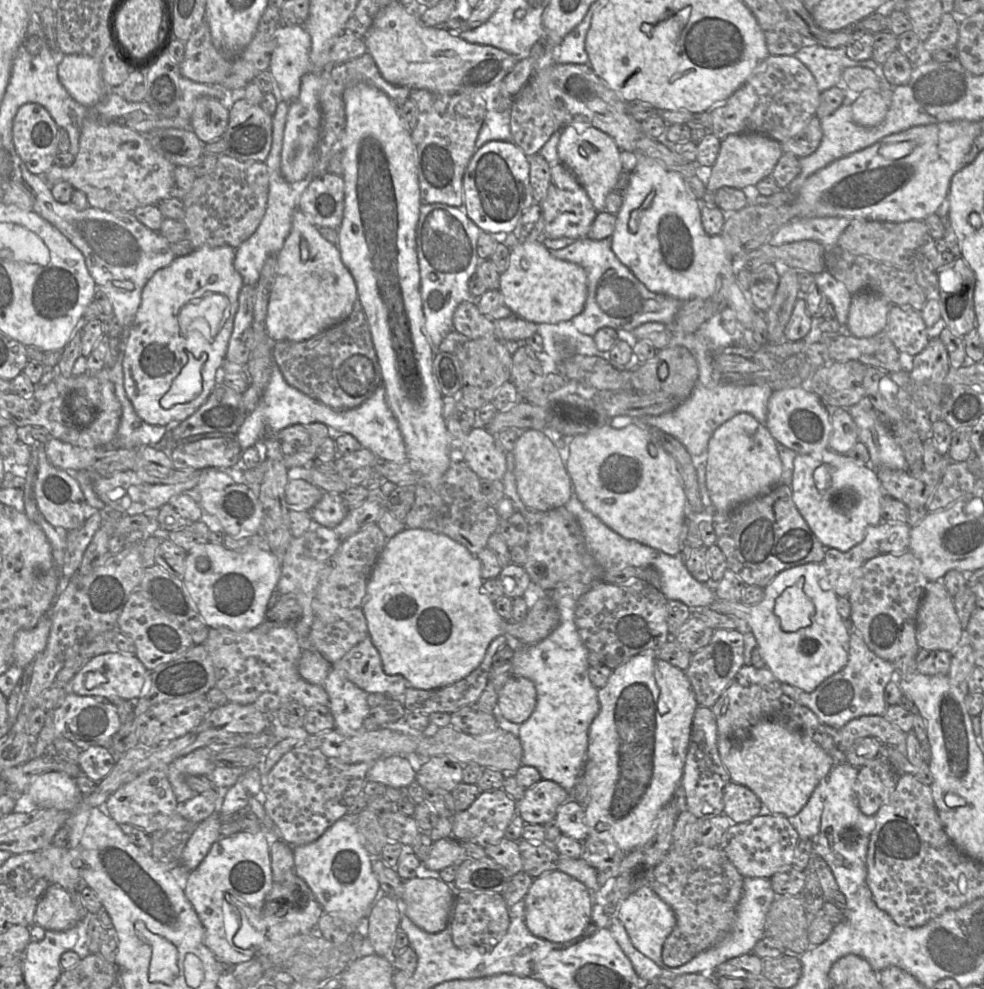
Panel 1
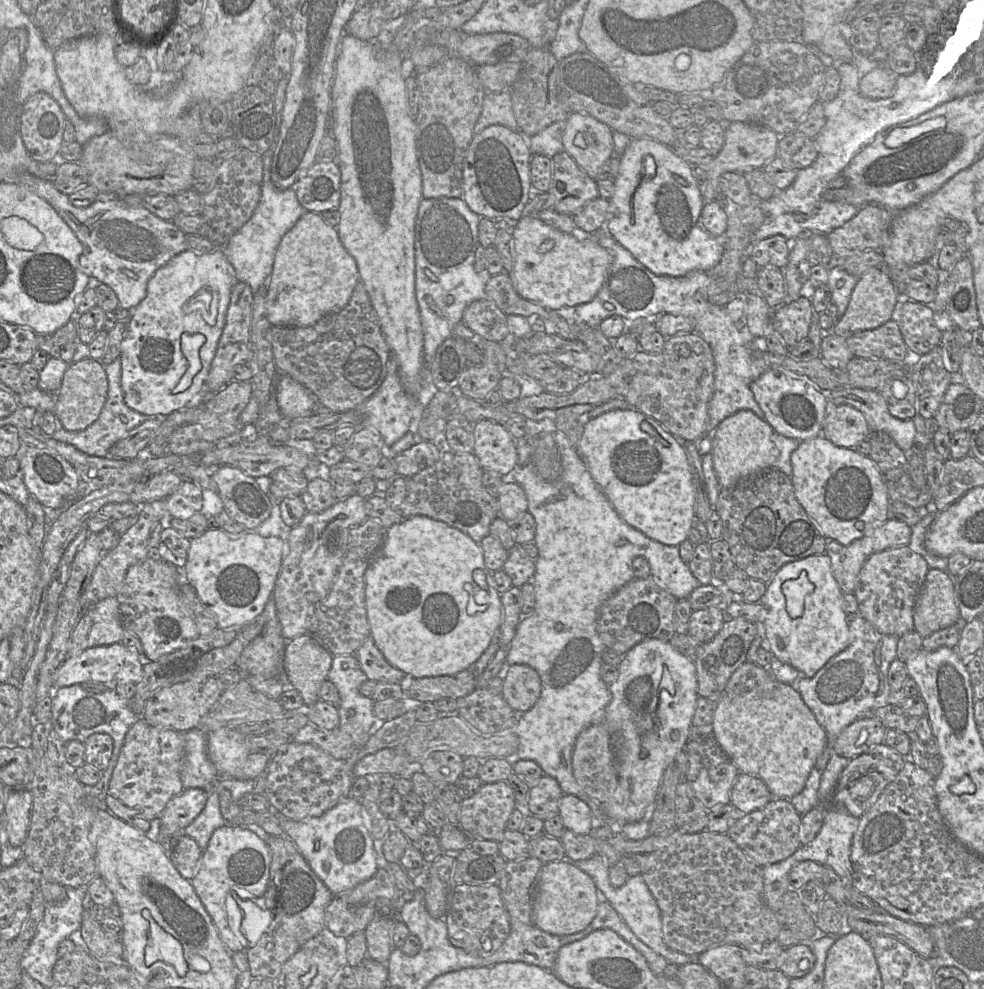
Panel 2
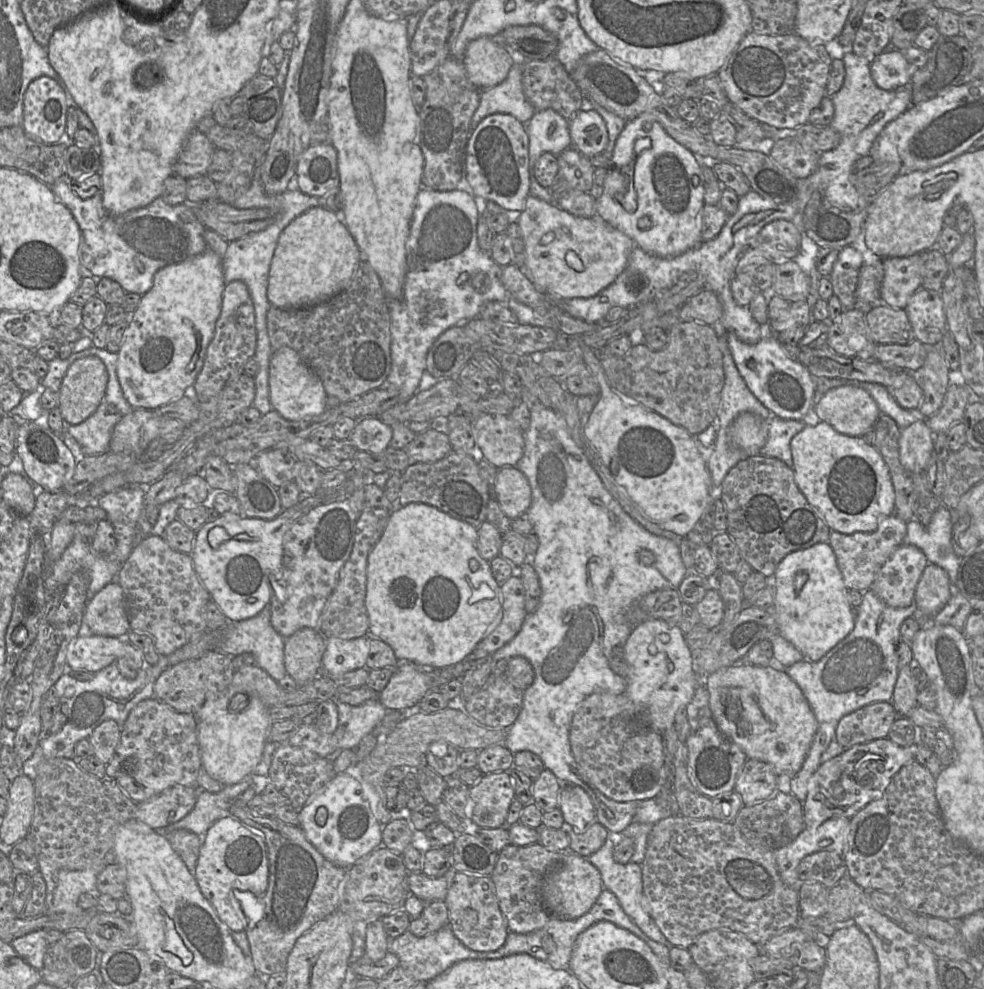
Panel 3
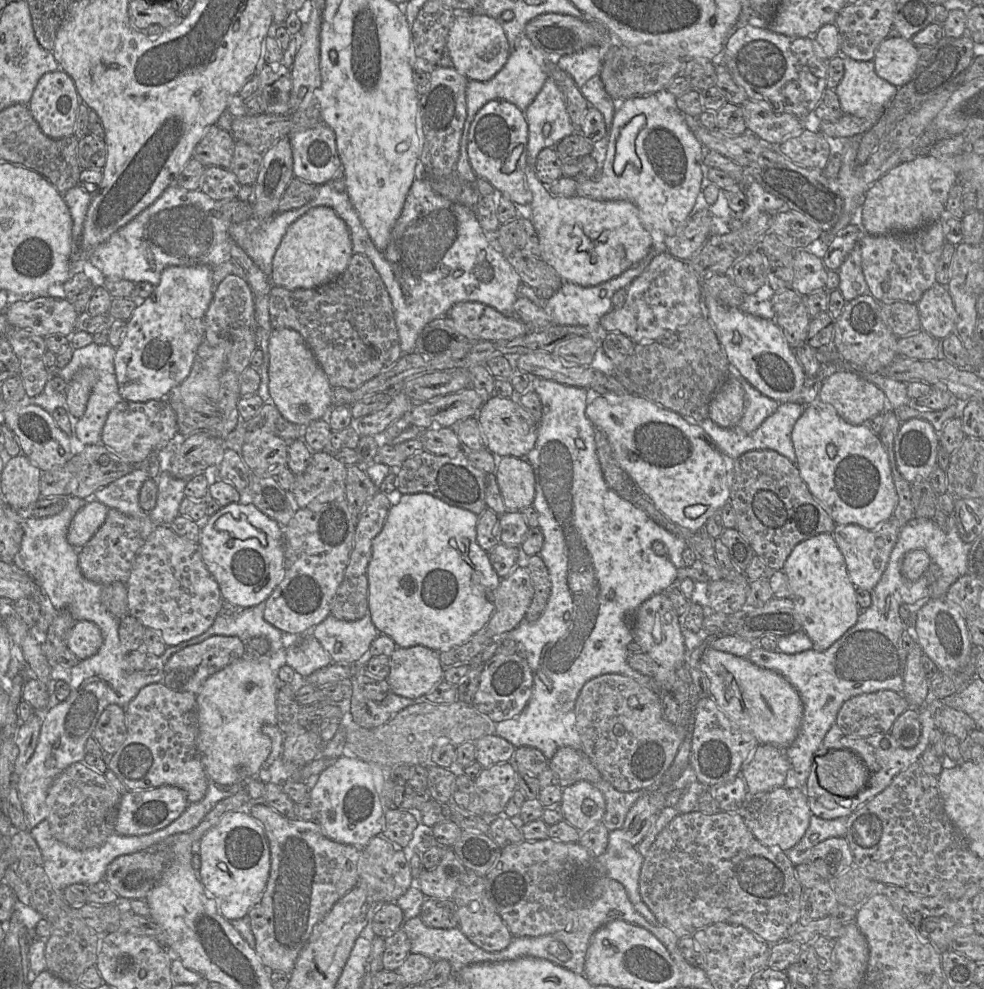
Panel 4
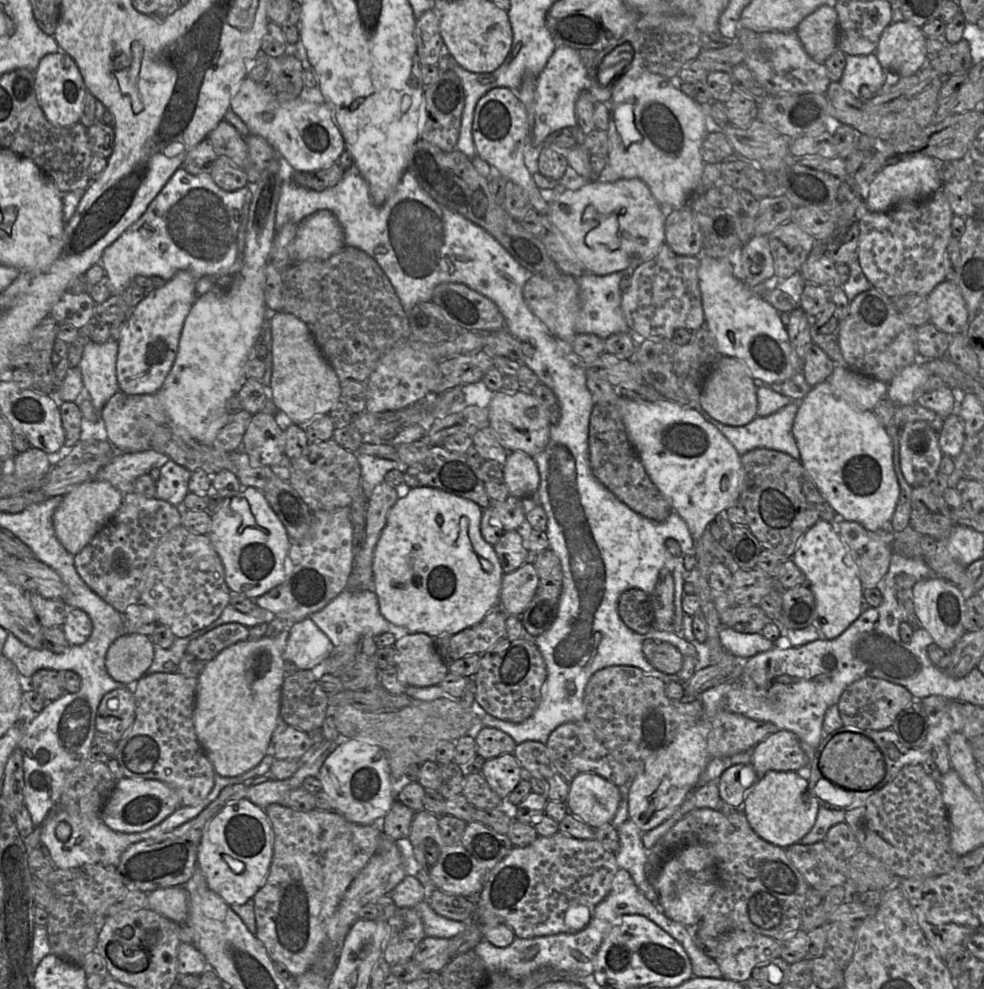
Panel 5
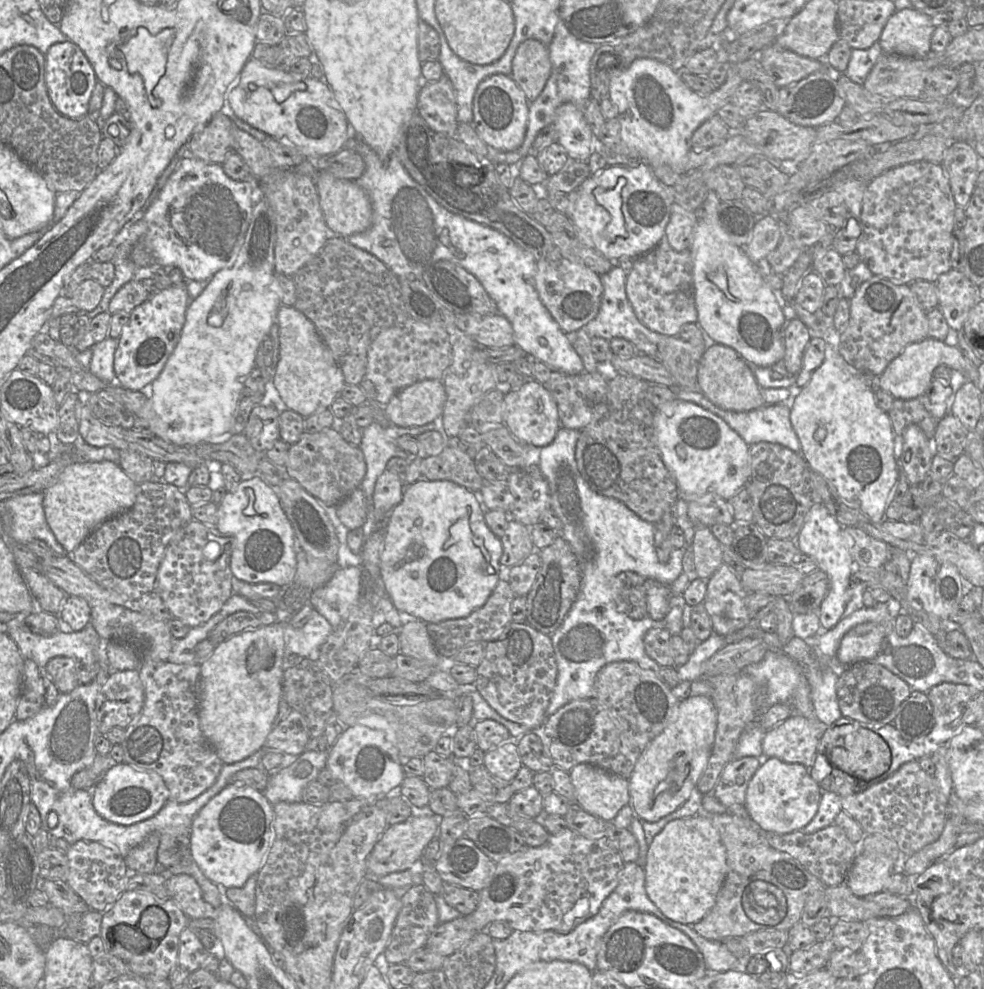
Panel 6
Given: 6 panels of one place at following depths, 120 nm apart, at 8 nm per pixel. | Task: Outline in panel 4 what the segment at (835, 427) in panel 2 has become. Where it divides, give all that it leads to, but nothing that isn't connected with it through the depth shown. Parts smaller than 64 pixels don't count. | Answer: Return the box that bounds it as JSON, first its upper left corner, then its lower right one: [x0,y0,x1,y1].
[818,369,888,425]

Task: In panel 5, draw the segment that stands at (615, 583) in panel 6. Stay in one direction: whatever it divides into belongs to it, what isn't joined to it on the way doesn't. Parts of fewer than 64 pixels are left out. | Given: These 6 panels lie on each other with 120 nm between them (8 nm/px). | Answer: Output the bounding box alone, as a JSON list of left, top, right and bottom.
[618,588,652,635]

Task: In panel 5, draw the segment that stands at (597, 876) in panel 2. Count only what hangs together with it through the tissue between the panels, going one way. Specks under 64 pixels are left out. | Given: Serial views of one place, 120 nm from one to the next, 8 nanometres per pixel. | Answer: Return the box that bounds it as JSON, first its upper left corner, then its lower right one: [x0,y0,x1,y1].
[616,818,657,903]

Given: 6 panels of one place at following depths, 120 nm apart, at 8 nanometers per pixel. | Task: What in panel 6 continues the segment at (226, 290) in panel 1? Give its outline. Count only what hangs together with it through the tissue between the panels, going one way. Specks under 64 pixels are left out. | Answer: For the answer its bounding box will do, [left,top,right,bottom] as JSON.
[114,284,190,391]

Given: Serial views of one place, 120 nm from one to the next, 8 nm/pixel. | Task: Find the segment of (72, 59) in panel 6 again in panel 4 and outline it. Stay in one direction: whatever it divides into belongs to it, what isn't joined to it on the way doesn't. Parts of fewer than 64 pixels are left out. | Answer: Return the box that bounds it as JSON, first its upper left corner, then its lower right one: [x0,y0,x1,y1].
[27,68,80,138]

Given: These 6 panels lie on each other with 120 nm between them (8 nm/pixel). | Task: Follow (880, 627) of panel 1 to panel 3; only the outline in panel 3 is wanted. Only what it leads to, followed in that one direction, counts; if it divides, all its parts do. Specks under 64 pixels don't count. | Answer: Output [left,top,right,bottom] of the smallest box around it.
[869,543,927,607]

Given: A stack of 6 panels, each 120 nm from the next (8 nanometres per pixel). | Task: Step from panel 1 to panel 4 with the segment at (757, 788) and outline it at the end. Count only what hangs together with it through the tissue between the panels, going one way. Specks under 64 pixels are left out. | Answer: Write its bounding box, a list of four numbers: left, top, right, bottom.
[702,648,803,749]

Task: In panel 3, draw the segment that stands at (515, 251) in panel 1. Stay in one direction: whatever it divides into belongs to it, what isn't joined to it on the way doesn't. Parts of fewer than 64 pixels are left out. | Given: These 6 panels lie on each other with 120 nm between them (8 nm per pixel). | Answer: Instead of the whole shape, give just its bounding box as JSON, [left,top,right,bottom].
[518,194,636,300]

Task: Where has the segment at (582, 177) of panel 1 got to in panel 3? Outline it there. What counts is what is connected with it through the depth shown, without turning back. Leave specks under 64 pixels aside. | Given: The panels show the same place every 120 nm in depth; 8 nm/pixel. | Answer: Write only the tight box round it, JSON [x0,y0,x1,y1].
[570,107,609,158]

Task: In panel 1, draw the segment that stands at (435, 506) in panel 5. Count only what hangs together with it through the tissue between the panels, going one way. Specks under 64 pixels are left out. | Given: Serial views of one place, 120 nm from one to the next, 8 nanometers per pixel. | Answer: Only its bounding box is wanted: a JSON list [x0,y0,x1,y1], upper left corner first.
[363,528,504,690]

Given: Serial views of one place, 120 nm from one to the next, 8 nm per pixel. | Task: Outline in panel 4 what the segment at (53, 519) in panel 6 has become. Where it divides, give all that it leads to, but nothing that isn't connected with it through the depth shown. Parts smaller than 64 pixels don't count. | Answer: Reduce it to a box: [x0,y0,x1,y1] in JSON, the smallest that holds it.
[68,498,108,549]

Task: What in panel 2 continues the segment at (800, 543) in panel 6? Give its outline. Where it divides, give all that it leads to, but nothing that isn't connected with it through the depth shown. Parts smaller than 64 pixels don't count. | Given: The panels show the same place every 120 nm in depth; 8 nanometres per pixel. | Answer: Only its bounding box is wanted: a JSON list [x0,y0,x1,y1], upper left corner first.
[759,553,849,677]

